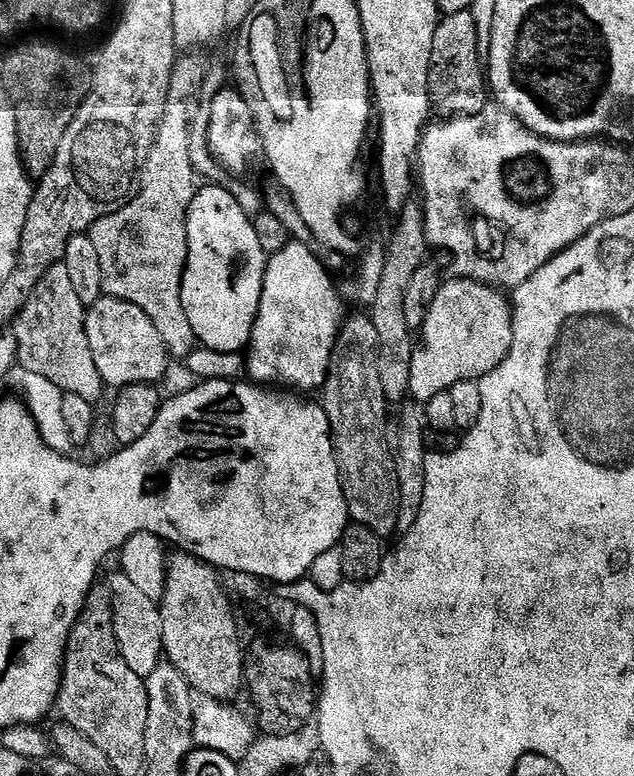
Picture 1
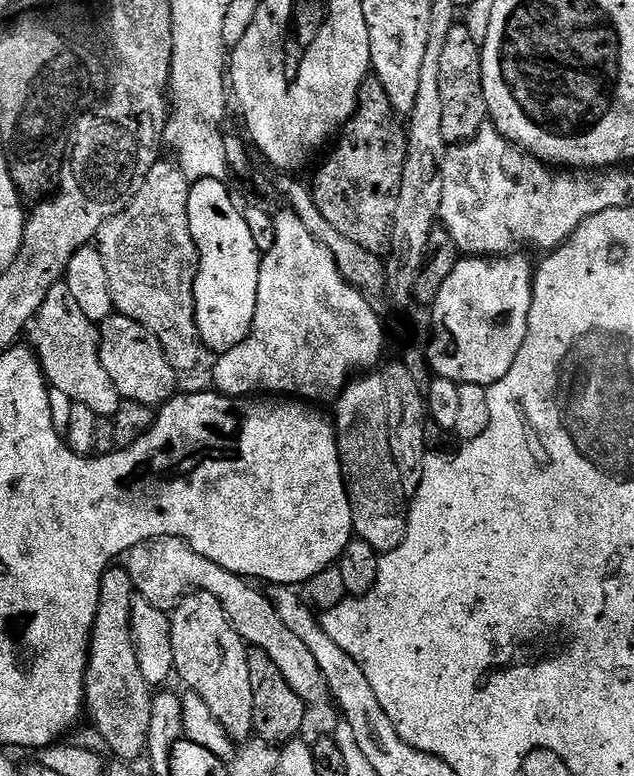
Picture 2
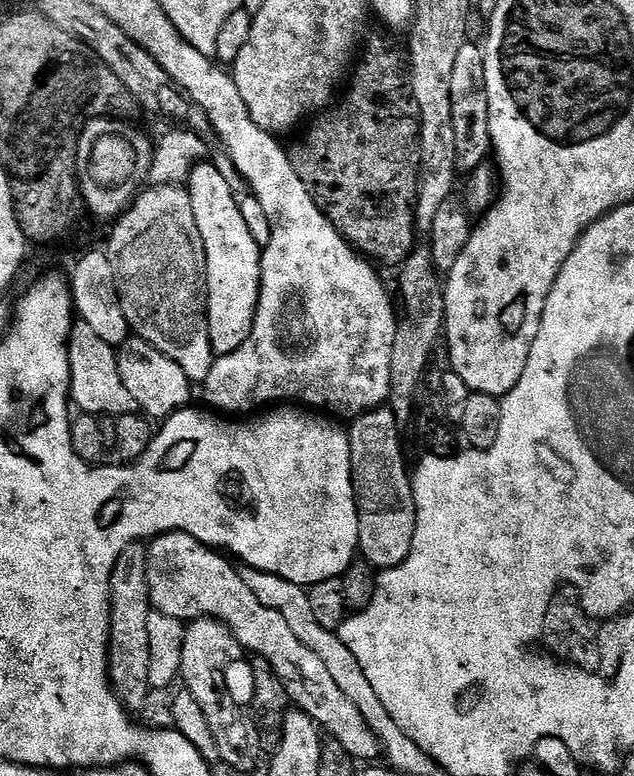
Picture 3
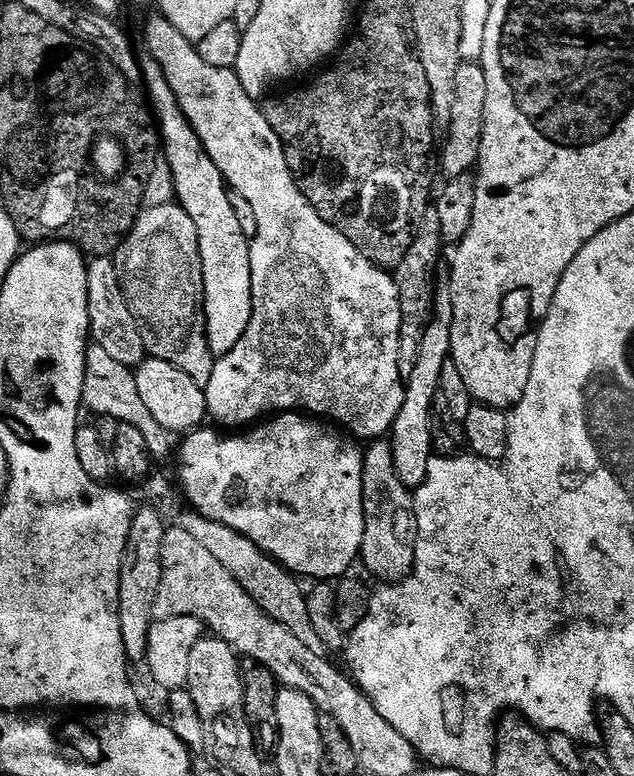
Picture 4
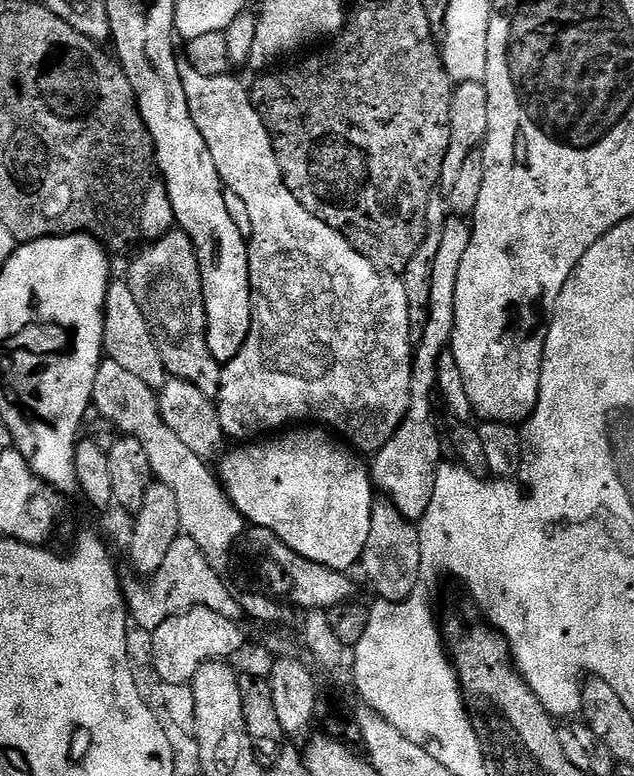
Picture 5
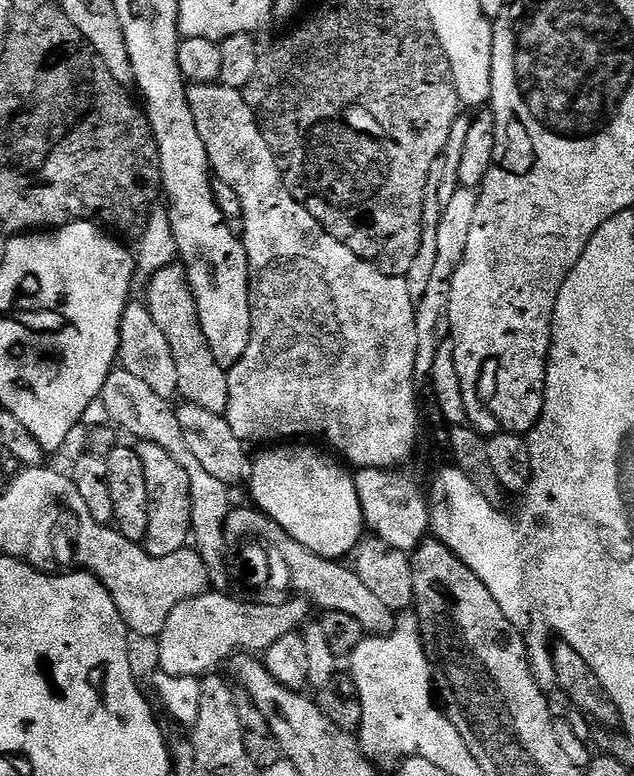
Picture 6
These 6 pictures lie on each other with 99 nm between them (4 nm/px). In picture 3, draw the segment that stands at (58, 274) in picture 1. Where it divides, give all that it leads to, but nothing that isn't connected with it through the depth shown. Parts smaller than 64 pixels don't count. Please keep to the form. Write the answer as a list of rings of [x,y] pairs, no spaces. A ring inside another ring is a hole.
[[[83,322],[77,323],[72,329],[72,339],[68,342],[68,357],[70,358],[70,382],[72,391],[70,400],[80,407],[81,413],[90,416],[112,415],[125,416],[137,411],[134,397],[122,382],[122,374],[118,374],[117,349],[113,345],[102,342],[90,326]]]

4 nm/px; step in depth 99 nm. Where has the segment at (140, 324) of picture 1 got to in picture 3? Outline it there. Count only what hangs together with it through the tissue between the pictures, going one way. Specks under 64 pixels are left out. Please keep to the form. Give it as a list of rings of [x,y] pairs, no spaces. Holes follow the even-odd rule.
[[[139,338],[125,340],[119,345],[116,361],[118,362],[118,374],[122,374],[122,382],[126,390],[130,390],[137,409],[143,415],[160,422],[173,416],[180,409],[189,407],[191,400],[188,399],[192,396],[193,381],[186,378],[178,362],[166,358],[166,354],[162,354],[145,340]]]

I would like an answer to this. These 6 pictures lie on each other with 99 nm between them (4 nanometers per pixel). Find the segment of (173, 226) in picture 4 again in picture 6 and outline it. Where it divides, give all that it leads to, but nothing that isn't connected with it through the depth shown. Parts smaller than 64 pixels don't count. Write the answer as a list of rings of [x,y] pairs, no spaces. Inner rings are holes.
[[[173,262],[158,271],[147,286],[147,308],[154,322],[162,326],[162,334],[166,334],[166,342],[170,342],[170,350],[174,354],[174,366],[178,366],[179,395],[184,396],[183,399],[189,404],[202,406],[202,410],[210,410],[210,414],[224,416],[230,402],[228,374],[214,358],[214,350],[210,350],[206,334],[202,334],[198,306],[188,284],[188,273],[179,263]]]

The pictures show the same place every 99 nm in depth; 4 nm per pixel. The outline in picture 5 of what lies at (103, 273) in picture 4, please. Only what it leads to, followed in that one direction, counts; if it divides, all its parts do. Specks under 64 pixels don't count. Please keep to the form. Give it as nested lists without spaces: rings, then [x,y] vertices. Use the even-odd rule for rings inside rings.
[[[124,278],[113,279],[108,285],[104,307],[104,350],[107,359],[118,362],[118,366],[123,366],[130,374],[142,378],[142,382],[146,382],[146,386],[150,386],[153,390],[163,388],[165,382],[170,379],[162,362],[162,354],[152,337],[150,326],[138,302],[134,302],[134,294],[127,279]]]

